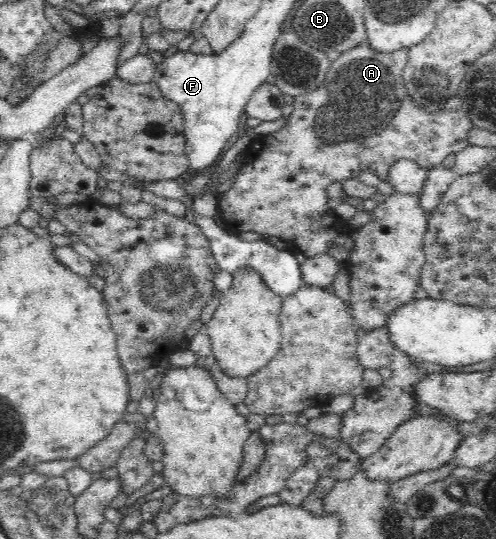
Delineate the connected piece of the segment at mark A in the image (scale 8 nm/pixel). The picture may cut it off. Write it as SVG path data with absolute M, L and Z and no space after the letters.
M364 42L350 51L341 52L341 55L331 63L331 67L329 67L329 71L325 75L325 83L323 85L309 90L307 93L291 97L294 109L288 118L286 127L280 128L275 134L259 135L247 144L247 148L242 153L240 169L234 175L234 180L230 187L226 191L218 192L215 195L218 205L218 220L225 227L242 236L250 232L260 234L261 236L275 235L275 237L286 241L290 245L290 248L294 248L294 252L302 252L307 258L315 257L323 253L327 254L327 251L335 245L351 253L355 251L355 240L353 240L352 235L355 228L351 227L347 220L344 220L333 212L333 205L331 205L329 195L327 194L327 187L333 181L343 181L358 177L361 173L360 161L356 156L359 152L359 145L361 145L363 140L383 131L387 127L387 124L395 117L397 111L399 111L401 95L405 93L403 90L405 85L403 73L408 63L409 51L410 47L403 47L403 49L395 51L395 53L380 53L373 49L373 47L370 47L368 42Z

